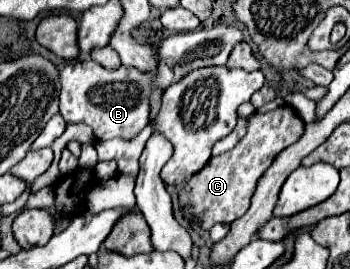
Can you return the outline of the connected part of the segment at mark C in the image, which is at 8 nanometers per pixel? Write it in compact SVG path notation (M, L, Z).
M284 105L268 113L252 113L248 117L246 135L236 143L234 149L210 159L208 165L198 175L194 175L180 191L180 201L192 205L192 211L200 215L204 229L242 217L250 207L250 197L254 195L256 183L262 173L272 165L276 153L300 139L302 131L304 123L292 107Z

